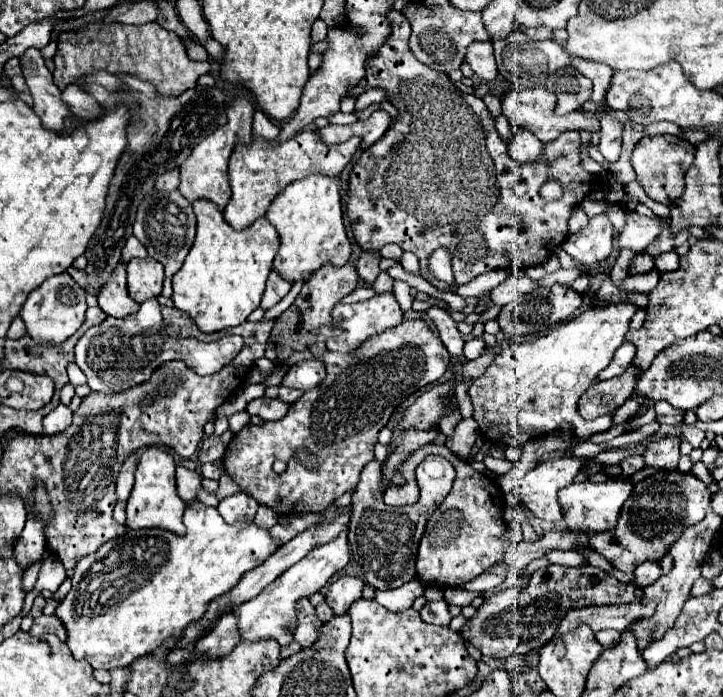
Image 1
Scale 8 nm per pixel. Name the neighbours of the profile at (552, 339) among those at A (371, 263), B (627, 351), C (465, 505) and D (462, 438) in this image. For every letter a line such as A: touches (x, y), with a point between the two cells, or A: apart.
A: apart
B: touches (611, 360)
C: apart
D: touches (477, 424)

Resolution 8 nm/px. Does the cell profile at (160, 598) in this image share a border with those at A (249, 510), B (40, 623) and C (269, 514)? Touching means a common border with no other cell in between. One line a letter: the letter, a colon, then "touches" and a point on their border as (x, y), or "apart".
A: touches (229, 523)
B: touches (61, 626)
C: touches (259, 527)

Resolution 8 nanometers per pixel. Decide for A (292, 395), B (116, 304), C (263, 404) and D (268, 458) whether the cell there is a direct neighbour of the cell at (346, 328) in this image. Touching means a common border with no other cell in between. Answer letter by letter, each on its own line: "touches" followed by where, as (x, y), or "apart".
A: apart
B: apart
C: apart
D: touches (365, 339)

